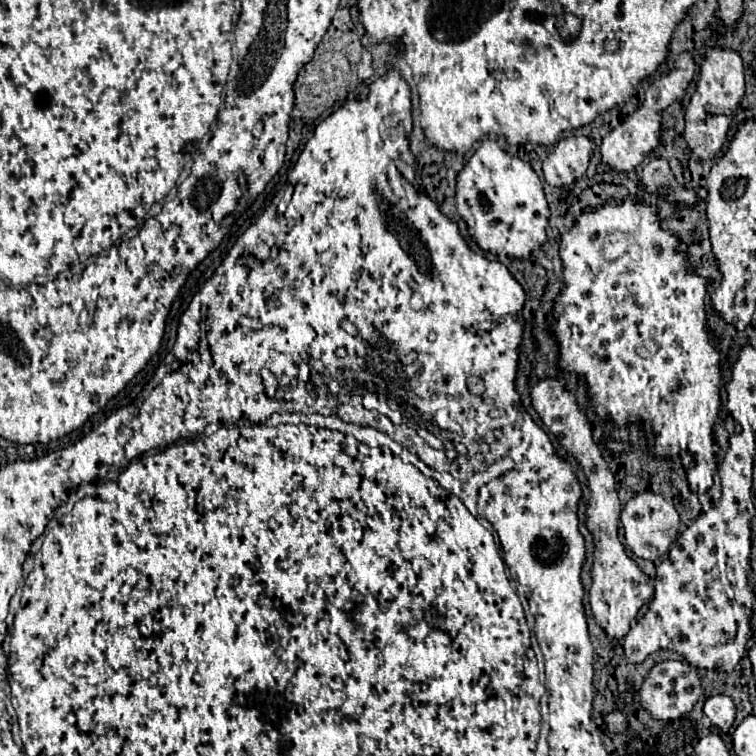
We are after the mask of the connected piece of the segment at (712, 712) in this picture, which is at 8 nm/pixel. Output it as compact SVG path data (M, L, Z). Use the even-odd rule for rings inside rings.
M714 695L708 697L704 703L704 715L712 721L714 727L728 731L736 717L736 705L728 695Z

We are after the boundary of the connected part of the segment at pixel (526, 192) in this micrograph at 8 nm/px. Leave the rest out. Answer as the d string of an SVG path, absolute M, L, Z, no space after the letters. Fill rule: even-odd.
M486 139L458 173L456 211L466 221L478 247L492 255L504 253L510 259L530 259L532 251L546 243L550 209L542 183L528 163L500 149L494 139Z

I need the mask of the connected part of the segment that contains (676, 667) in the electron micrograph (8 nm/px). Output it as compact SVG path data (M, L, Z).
M660 661L660 663L656 663L650 669L650 673L646 675L646 679L638 691L642 709L646 709L652 715L652 719L664 719L664 721L678 719L678 717L690 713L700 695L702 695L702 687L700 687L698 673L686 661Z

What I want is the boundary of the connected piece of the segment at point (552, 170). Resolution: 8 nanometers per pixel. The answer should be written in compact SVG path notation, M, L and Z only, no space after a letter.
M584 135L568 137L556 143L552 153L542 165L546 181L552 187L572 185L576 179L580 179L586 173L592 149L594 149L592 141Z

